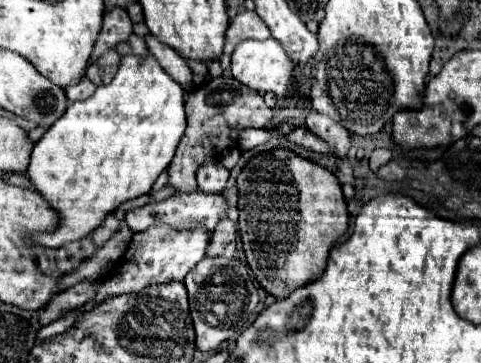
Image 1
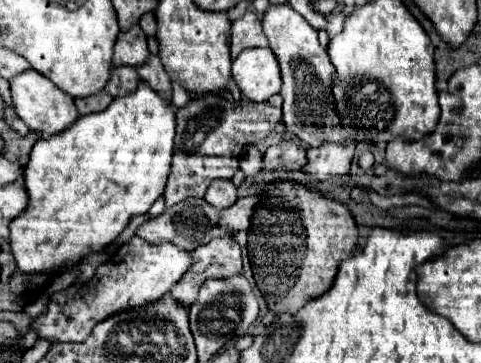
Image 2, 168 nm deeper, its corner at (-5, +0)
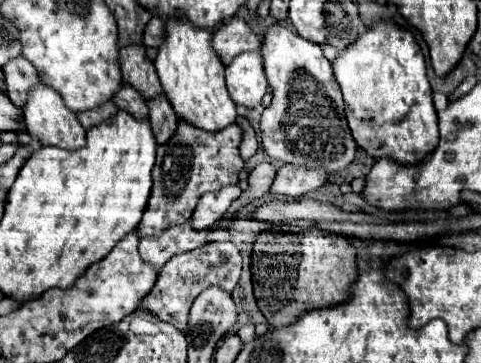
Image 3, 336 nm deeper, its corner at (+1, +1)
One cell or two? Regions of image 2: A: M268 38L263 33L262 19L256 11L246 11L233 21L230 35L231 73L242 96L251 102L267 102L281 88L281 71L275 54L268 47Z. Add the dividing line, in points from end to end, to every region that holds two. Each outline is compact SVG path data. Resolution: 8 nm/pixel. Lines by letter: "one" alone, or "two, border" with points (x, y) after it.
A: two, border (267, 47), (244, 48), (234, 58), (234, 61)

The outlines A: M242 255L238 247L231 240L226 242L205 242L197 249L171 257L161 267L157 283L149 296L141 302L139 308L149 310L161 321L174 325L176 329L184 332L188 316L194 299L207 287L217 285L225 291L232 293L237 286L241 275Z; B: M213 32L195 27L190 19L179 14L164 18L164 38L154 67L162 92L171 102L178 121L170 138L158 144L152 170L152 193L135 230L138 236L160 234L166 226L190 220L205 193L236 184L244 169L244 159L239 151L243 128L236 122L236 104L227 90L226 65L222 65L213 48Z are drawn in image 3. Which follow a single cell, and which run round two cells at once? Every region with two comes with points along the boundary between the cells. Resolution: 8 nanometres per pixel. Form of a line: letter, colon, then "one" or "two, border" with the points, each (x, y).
A: one
B: two, border (178, 118), (183, 117), (189, 123), (210, 131), (236, 122)

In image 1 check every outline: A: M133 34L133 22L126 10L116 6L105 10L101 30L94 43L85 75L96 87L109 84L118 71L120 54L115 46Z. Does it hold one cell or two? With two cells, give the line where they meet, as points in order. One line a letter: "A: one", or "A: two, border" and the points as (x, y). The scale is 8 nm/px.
A: two, border (114, 47), (110, 47), (94, 61), (90, 62)

